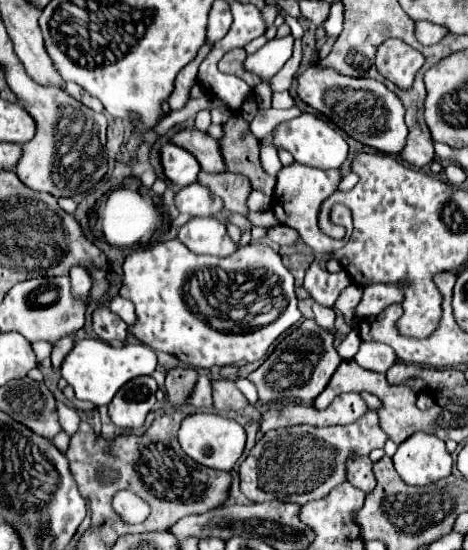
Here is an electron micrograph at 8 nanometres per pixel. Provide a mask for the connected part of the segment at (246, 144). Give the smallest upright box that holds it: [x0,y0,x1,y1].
[221,115,275,195]

